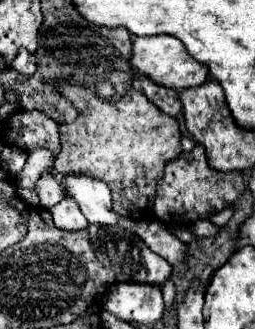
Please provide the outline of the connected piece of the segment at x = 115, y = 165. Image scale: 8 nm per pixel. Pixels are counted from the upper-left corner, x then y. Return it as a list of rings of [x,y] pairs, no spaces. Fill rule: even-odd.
[[[70,84],[62,86],[60,94],[64,94],[80,110],[80,116],[70,124],[60,126],[62,150],[56,156],[54,168],[60,174],[82,172],[88,176],[96,176],[98,180],[104,180],[108,184],[108,188],[112,190],[112,210],[116,214],[122,214],[122,216],[134,218],[134,220],[136,218],[154,218],[156,184],[164,174],[164,166],[182,154],[182,146],[180,146],[182,134],[178,130],[176,118],[162,114],[140,90],[134,90],[134,88],[130,88],[126,92],[126,96],[118,102],[100,100],[96,94],[88,92],[86,88],[70,86]]]

